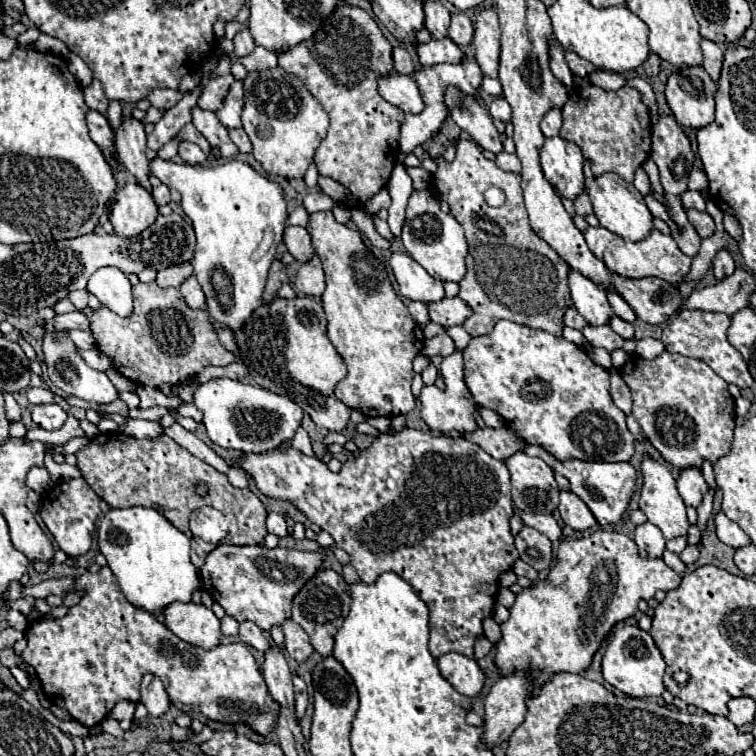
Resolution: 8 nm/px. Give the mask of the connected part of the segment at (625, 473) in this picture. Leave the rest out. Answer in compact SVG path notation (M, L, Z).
M524 444L524 452L528 456L542 458L548 466L552 466L556 472L566 476L570 480L570 490L586 502L586 506L590 508L590 512L600 524L616 524L622 518L636 488L636 470L628 462L612 462L612 464L610 462L582 462L582 460L562 462L562 460L556 460L552 454L548 454L542 446L534 446L534 444Z

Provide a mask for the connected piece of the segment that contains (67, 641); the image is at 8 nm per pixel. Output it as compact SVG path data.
M104 566L96 574L86 572L80 578L76 578L76 590L84 590L84 598L76 606L72 606L64 618L42 616L30 622L26 630L28 646L22 652L22 658L36 670L36 676L40 678L46 698L54 706L66 710L70 718L84 724L86 728L100 726L108 718L116 702L120 700L138 702L140 700L142 676L144 672L152 672L166 684L170 702L176 704L184 712L196 710L196 712L202 712L206 718L218 720L218 722L244 722L244 724L250 724L262 736L274 730L278 710L271 701L266 682L256 666L252 652L246 648L246 644L242 642L240 644L220 644L216 648L204 650L188 642L182 642L154 614L126 600L126 596L122 594L118 586L118 580L114 578L108 566Z

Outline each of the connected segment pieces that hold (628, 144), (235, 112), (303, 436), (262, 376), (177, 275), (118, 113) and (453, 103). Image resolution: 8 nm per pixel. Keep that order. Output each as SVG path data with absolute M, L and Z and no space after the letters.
M598 86L574 88L562 108L562 116L564 124L560 128L560 136L580 146L586 168L594 176L616 172L626 182L634 180L634 170L650 154L650 116L634 88L624 86L618 92L602 90Z
M234 80L234 84L230 86L230 92L222 100L222 106L216 110L216 116L218 116L220 124L226 130L234 130L234 128L240 128L242 126L242 120L240 120L242 108L244 108L242 82L240 80Z
M298 428L298 434L294 434L294 438L290 440L290 446L300 450L306 456L314 456L314 450L312 450L312 444L310 444L310 436L306 434L304 428Z
M304 296L302 308L298 308L296 298L276 298L254 310L250 320L236 330L234 340L242 362L258 386L294 400L316 426L330 432L344 432L350 420L350 408L334 396L334 388L346 378L346 364L330 342L326 324L322 304L314 298Z
M182 262L182 264L176 264L176 266L168 266L164 270L158 272L158 278L156 278L156 284L162 286L162 288L178 288L186 278L192 276L192 262Z
M112 100L110 102L110 106L108 106L108 122L110 122L110 126L112 128L118 128L118 124L122 122L122 106L120 106L120 102L118 100Z
M452 86L450 90L446 90L446 106L450 110L452 120L464 132L468 132L470 138L478 146L482 146L484 150L490 150L494 154L504 150L500 134L498 134L496 126L492 124L488 110L482 108L476 98L470 98L470 96L462 94L460 90L454 90L454 86Z

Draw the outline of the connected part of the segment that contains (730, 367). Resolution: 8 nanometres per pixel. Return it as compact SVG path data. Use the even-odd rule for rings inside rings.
M682 310L678 318L674 318L662 332L662 342L668 352L690 356L706 362L720 378L728 384L736 384L738 388L748 388L754 380L748 372L748 366L742 354L728 342L726 332L730 328L730 318L718 312L700 312L700 310Z

